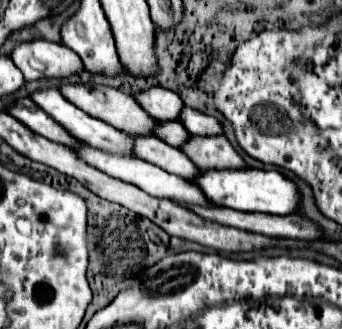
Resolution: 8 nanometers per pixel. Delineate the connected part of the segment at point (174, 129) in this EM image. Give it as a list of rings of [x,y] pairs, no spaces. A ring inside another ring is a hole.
[[[165,120],[165,122],[157,122],[155,128],[153,128],[153,134],[159,136],[161,140],[165,140],[167,144],[171,146],[177,146],[183,144],[183,140],[187,140],[189,132],[185,132],[183,124],[179,124],[177,120]]]

